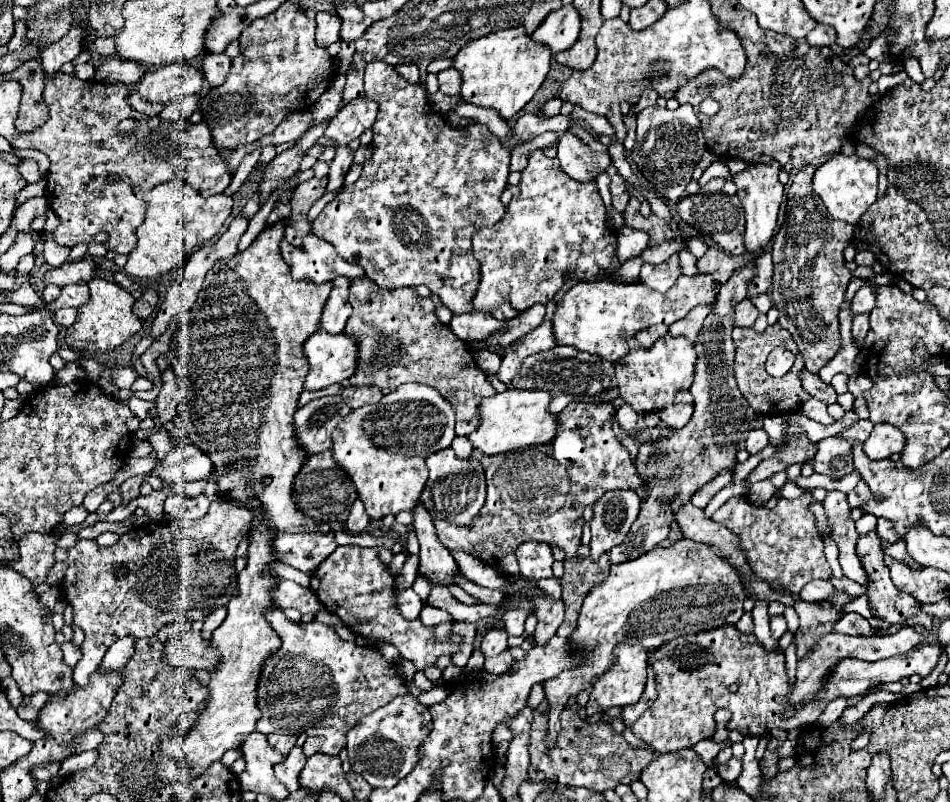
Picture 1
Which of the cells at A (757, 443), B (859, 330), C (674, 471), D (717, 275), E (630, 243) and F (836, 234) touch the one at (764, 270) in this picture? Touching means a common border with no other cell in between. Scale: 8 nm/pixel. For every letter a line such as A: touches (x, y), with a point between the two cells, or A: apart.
A: apart
B: apart
C: touches (753, 276)
D: apart
E: apart
F: touches (773, 267)

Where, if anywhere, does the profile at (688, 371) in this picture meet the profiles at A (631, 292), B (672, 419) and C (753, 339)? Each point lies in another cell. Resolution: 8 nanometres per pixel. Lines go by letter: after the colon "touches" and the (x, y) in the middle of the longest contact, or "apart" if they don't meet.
A: touches (626, 343)
B: touches (666, 406)
C: apart

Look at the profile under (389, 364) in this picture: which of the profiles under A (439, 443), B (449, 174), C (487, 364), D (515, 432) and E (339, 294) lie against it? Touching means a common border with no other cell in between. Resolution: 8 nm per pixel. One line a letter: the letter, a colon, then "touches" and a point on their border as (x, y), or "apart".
A: touches (438, 392)
B: touches (386, 287)
C: touches (478, 366)
D: touches (479, 412)
E: touches (350, 304)

